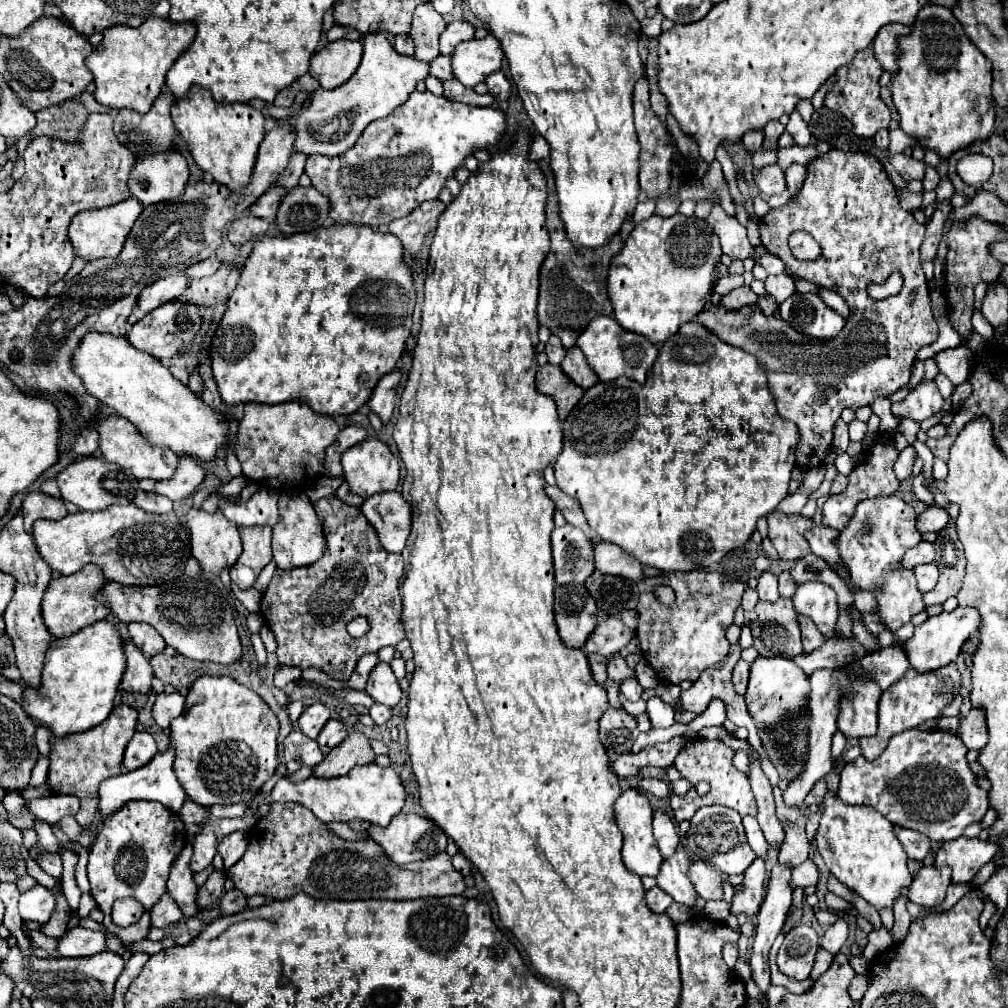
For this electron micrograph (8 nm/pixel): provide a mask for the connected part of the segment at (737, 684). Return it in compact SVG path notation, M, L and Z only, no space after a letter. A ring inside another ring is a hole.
M740 659L740 661L736 663L736 667L734 667L734 677L732 677L732 681L734 681L734 689L736 689L736 693L740 693L740 695L746 693L748 673L750 673L750 665L748 665L746 661Z

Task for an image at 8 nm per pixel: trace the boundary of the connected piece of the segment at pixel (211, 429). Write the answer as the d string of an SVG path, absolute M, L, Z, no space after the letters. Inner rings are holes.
M86 333L74 349L72 369L92 397L134 423L152 445L168 447L178 455L196 455L204 461L222 455L228 443L228 425L220 423L220 415L174 379L158 359L134 349L126 337Z

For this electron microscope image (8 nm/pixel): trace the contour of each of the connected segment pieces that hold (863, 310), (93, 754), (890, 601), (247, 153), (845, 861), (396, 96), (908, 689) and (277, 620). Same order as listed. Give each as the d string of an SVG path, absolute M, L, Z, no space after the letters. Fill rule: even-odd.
M828 151L814 161L808 163L808 173L802 189L794 195L784 207L770 209L760 221L760 237L762 245L776 257L780 257L788 271L796 273L800 279L812 281L824 289L838 289L850 305L850 317L846 319L844 329L834 339L810 339L810 335L802 335L802 331L794 331L790 323L784 319L776 319L774 315L766 317L760 307L742 307L742 311L726 311L722 305L708 307L698 315L698 323L710 329L712 335L722 339L732 347L740 347L746 353L752 353L770 379L770 387L776 399L778 413L796 423L802 441L796 451L796 467L802 471L816 469L822 465L826 455L834 445L834 425L840 419L842 409L860 409L862 405L872 405L878 397L890 397L902 387L908 385L912 367L916 363L916 353L934 343L938 337L938 327L930 309L928 281L920 263L920 245L924 241L924 225L920 225L910 211L904 211L898 201L898 193L892 181L886 175L884 165L876 157L868 155L846 155L844 151ZM794 231L810 233L822 249L822 257L804 263L790 257L788 237ZM892 271L900 271L904 277L904 287L898 297L888 297L884 301L876 301L868 295L868 285L878 283L882 275L890 275Z
M118 705L104 723L92 727L90 731L64 735L62 739L56 735L50 737L50 769L46 783L52 793L68 793L80 799L86 813L86 825L92 823L94 811L98 807L98 785L104 779L122 773L122 755L128 741L136 733L136 723L138 713L128 705Z
M874 497L860 501L856 507L856 515L848 523L836 541L840 549L840 557L844 565L850 569L852 581L860 589L874 591L876 583L882 583L882 593L876 593L878 615L886 623L890 631L900 629L904 623L912 619L912 615L924 609L922 595L916 587L916 577L912 571L900 567L902 555L920 543L920 531L916 529L916 517L908 517L908 503L900 497Z
M192 87L188 97L176 99L172 107L172 121L184 141L190 145L190 153L198 167L208 173L216 183L242 191L250 183L250 175L258 157L258 147L266 133L264 115L246 103L220 105L212 99L208 89Z
M826 793L824 805L816 841L826 867L840 883L850 887L878 911L892 909L902 889L912 883L912 875L906 867L908 857L896 837L894 825L872 807L846 805L832 793Z
M370 33L370 35L364 37L362 43L364 43L362 63L356 69L356 73L344 85L340 85L340 87L336 87L332 91L326 91L326 89L314 91L310 107L302 107L302 113L298 117L284 119L284 121L290 121L294 125L294 131L296 131L296 149L294 151L302 151L306 155L310 155L310 153L342 155L346 149L350 149L356 143L356 139L362 135L362 131L372 121L384 119L396 107L406 103L410 93L416 91L416 83L418 81L426 81L426 77L430 75L430 63L422 63L420 59L414 59L414 55L400 55L392 47L392 43L386 39L384 33Z
M950 663L942 669L934 669L934 671L926 671L926 673L918 673L916 669L908 669L906 675L894 683L890 689L886 689L880 697L880 709L878 709L878 733L870 739L860 739L860 749L862 755L872 761L876 759L888 745L888 739L896 733L908 731L918 727L920 723L924 723L926 719L936 719L940 715L940 711L950 705L950 701L954 699L954 685L956 691L960 689L960 673L956 663Z
M326 497L320 499L314 505L314 509L316 513L320 513L320 521L324 527L324 537L326 537L324 555L308 567L274 573L266 593L262 595L260 609L266 625L272 629L278 641L276 655L280 665L300 667L300 669L314 667L328 673L332 679L350 679L356 661L362 655L376 653L382 647L390 645L394 647L406 637L402 623L402 599L398 593L398 583L404 575L402 555L392 555L380 547L376 531L370 527L370 523L366 521L366 517L358 507L346 505L336 497ZM356 617L366 617L370 625L368 633L358 639L350 637L350 633L346 631L346 625Z

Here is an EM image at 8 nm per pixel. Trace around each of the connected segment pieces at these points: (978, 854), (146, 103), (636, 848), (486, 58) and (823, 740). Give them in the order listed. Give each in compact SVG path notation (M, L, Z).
M958 837L950 843L944 843L938 849L934 867L952 867L952 881L954 883L970 883L974 875L980 871L982 865L986 865L990 859L994 859L1000 851L1000 845L992 839L982 841L978 837Z
M146 19L140 27L110 27L104 31L102 43L86 57L86 67L94 75L94 97L100 105L120 111L150 111L162 93L166 71L190 47L196 29L192 23L172 23L170 19Z
M628 787L616 799L616 803L614 803L614 815L616 815L618 829L624 835L624 845L622 845L622 861L624 861L624 865L630 871L638 873L640 877L642 875L656 877L658 869L660 869L660 863L662 863L662 855L660 855L656 839L652 835L652 807L650 807L648 799L636 787Z
M490 33L484 39L470 39L460 43L452 57L452 69L454 77L462 85L474 87L478 83L484 83L490 73L500 71L502 61L502 43L498 43L498 37Z
M816 669L810 675L810 739L808 739L808 753L806 753L806 767L802 769L802 775L798 775L798 779L790 781L790 785L784 789L782 797L784 803L788 807L798 807L804 803L808 791L812 789L812 785L826 777L832 769L830 763L830 749L832 749L832 737L838 731L836 727L836 717L838 717L838 699L842 689L850 683L850 679L846 679L846 675L842 671L834 671L834 669Z

